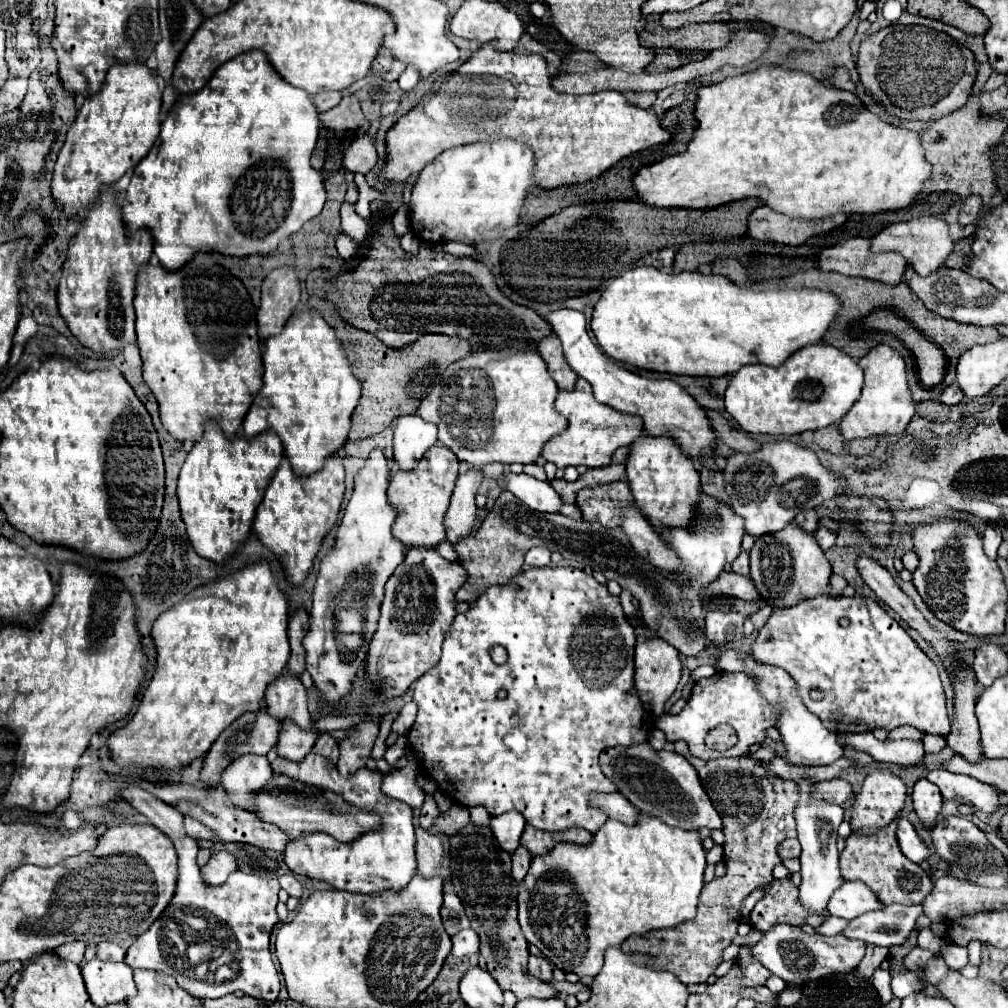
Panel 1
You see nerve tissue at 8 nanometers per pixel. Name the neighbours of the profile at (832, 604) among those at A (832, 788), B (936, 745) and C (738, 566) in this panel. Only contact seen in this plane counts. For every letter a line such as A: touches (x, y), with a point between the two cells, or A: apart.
A: apart
B: touches (935, 734)
C: apart

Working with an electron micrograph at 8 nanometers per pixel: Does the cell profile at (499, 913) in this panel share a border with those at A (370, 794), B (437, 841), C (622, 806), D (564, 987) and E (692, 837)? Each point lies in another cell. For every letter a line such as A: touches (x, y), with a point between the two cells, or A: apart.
A: apart
B: touches (449, 860)
C: apart
D: touches (553, 988)
E: touches (517, 916)

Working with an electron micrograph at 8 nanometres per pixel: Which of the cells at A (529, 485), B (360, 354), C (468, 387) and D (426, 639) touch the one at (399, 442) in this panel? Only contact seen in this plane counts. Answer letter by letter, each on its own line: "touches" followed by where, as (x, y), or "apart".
A: apart
B: touches (403, 415)
C: touches (429, 422)
D: apart

